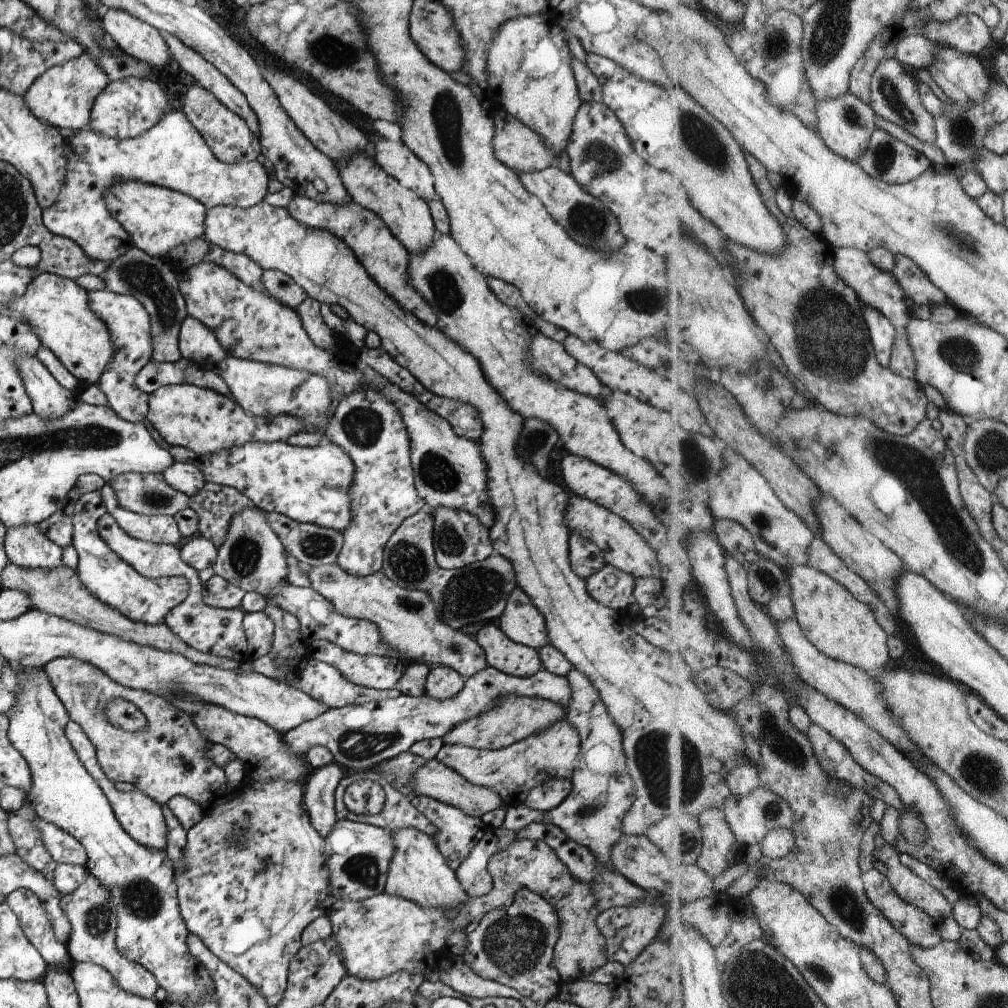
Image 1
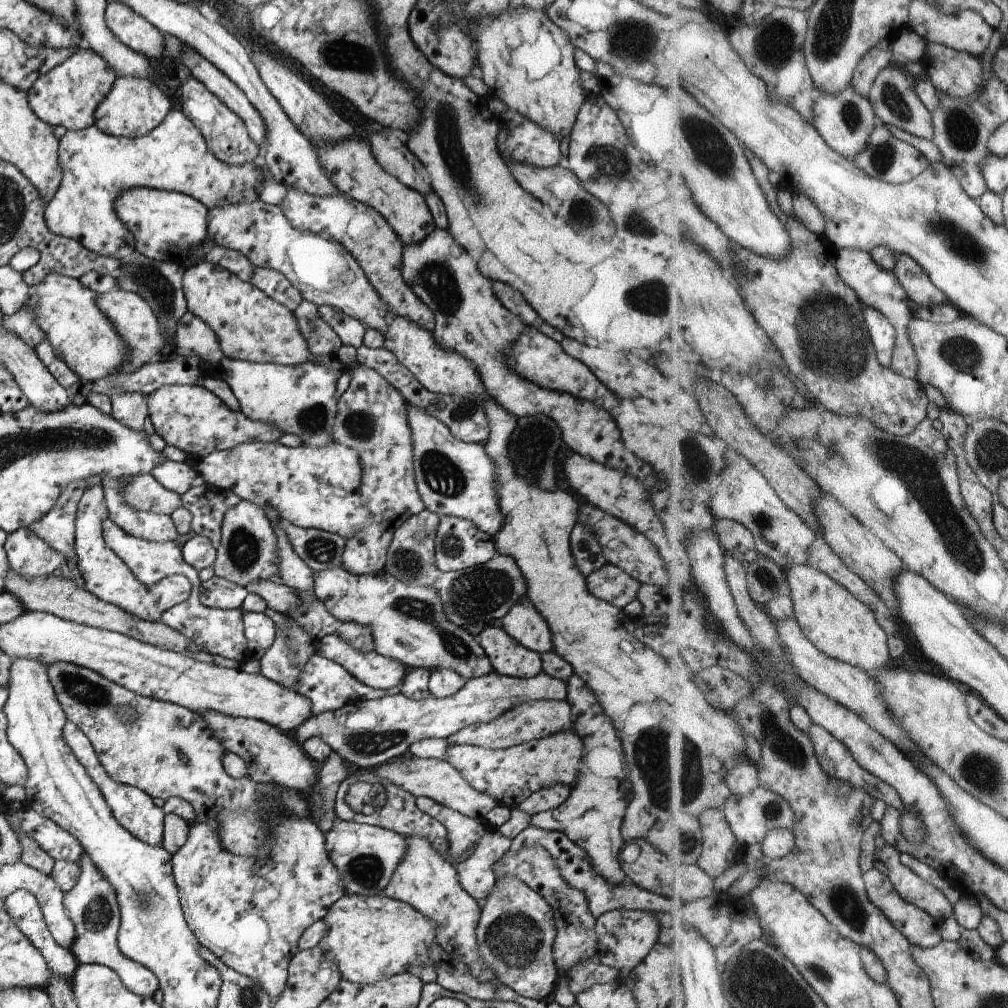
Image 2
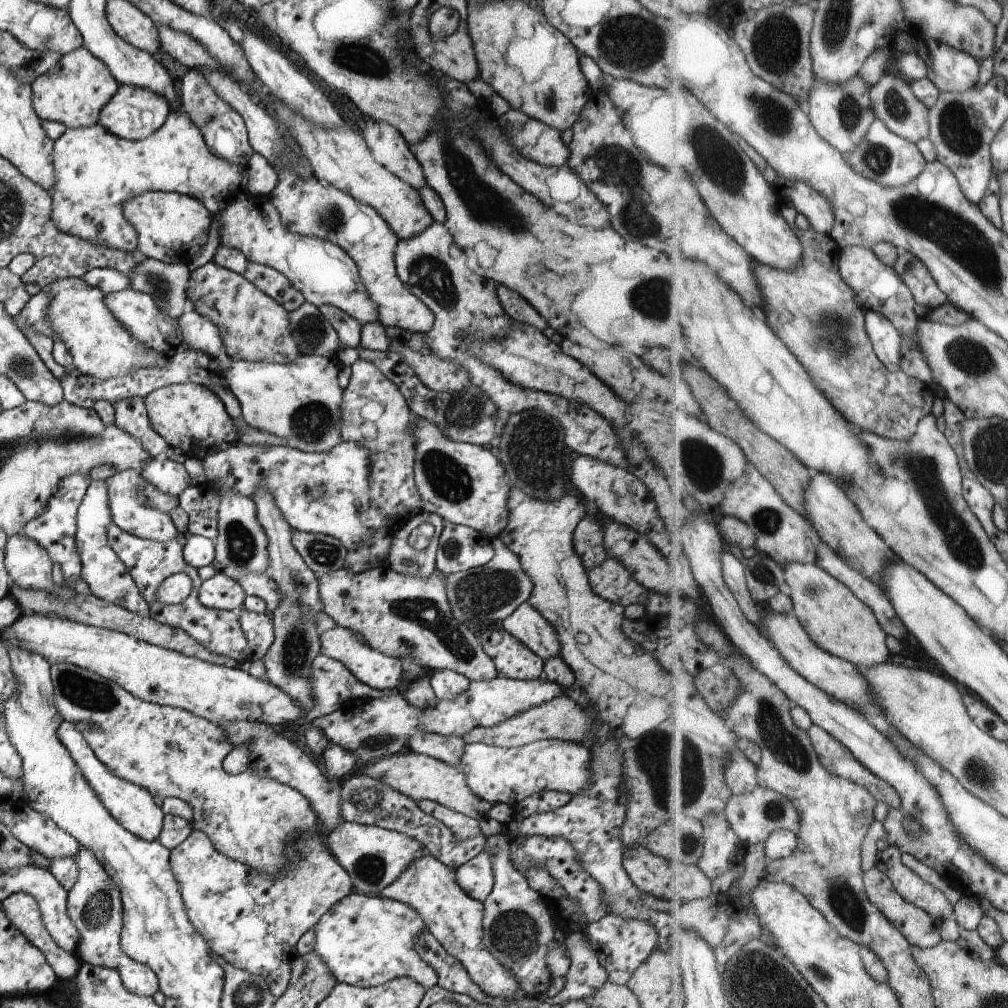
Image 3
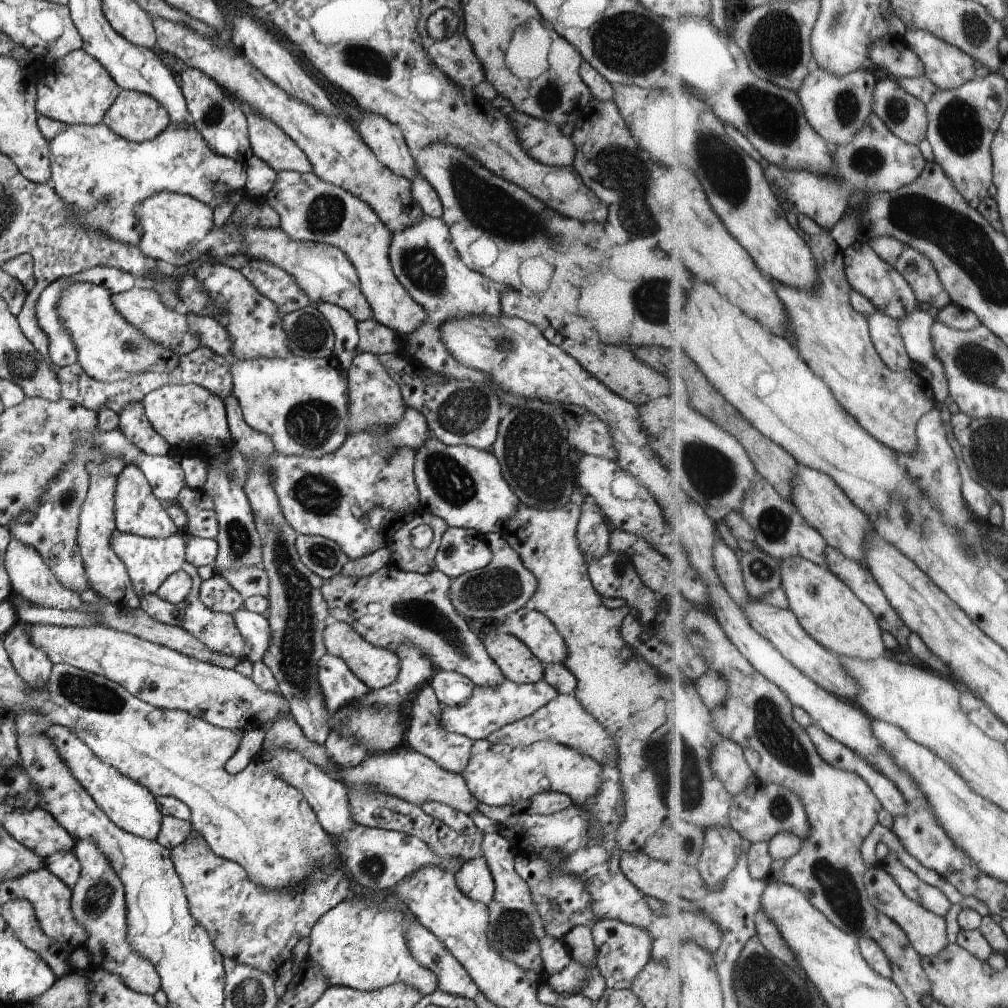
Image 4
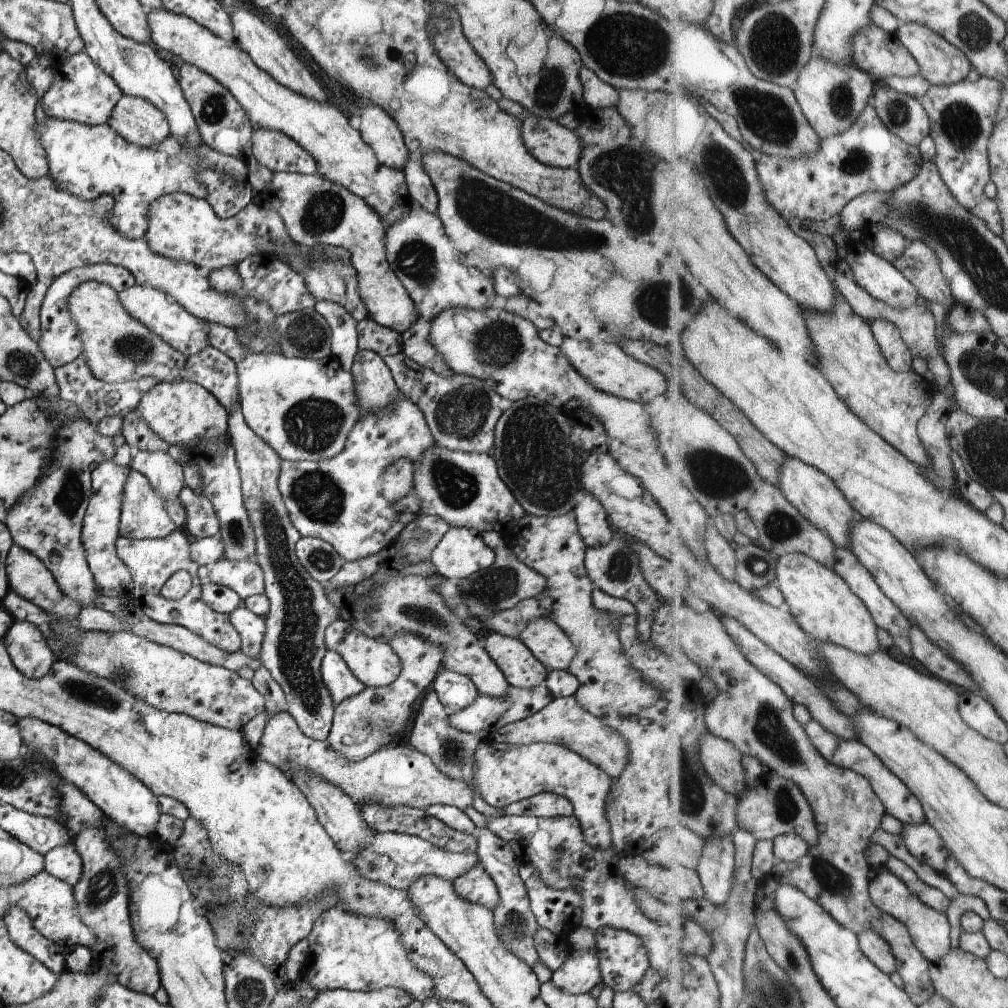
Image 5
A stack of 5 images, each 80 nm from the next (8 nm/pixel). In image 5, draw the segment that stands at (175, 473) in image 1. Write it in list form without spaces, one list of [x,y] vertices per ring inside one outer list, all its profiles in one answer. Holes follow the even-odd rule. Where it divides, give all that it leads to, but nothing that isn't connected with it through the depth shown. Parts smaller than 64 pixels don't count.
[[[135,450],[130,468],[148,478],[153,492],[164,502],[177,499],[184,485],[182,466],[167,452]]]

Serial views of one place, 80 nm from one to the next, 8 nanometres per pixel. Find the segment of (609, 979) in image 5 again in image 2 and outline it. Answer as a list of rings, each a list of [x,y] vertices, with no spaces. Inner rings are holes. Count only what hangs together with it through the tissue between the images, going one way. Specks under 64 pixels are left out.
[[[613,909],[594,919],[593,945],[596,954],[594,961],[618,970],[617,976],[625,976],[636,964],[639,964],[651,950],[658,938],[658,920],[655,913],[637,909]]]

